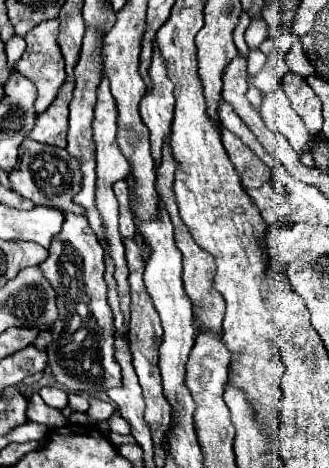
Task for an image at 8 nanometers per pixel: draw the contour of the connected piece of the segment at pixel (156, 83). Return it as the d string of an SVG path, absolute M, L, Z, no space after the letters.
M154 45L150 79L152 79L152 89L146 91L140 103L140 115L144 125L150 129L152 159L158 167L158 163L162 161L162 147L170 135L172 117L174 117L174 95L172 95L174 85L166 77L166 69L164 69L158 45Z

